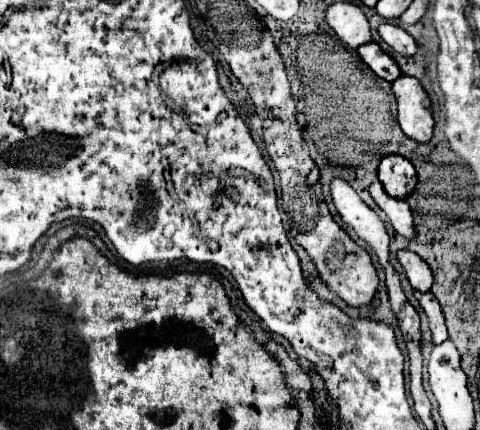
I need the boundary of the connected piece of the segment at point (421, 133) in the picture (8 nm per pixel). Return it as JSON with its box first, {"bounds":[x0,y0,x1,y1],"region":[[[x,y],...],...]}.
{"bounds":[392,76,434,142],"region":[[[400,76],[392,82],[392,92],[398,100],[398,124],[414,142],[430,142],[434,118],[430,98],[412,76]]]}

